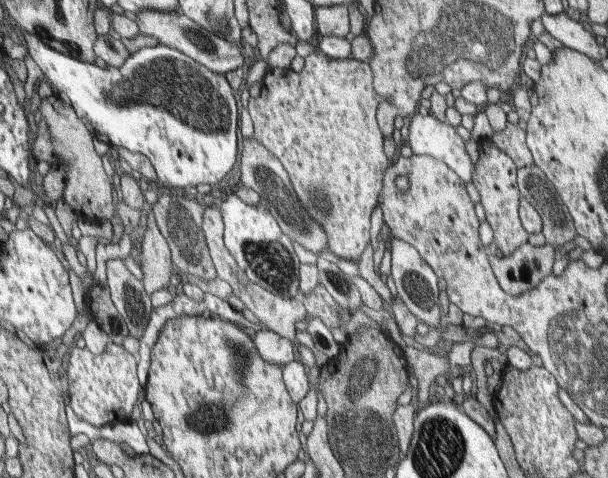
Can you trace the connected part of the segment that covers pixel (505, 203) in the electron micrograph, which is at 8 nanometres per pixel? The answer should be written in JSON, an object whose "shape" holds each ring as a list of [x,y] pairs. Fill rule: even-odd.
{"shape":[[[492,140],[479,141],[479,160],[472,183],[480,193],[480,203],[486,213],[486,221],[494,231],[492,247],[499,250],[501,256],[510,255],[515,249],[529,241],[519,215],[522,193],[518,185],[518,167],[513,159],[506,155]]]}

